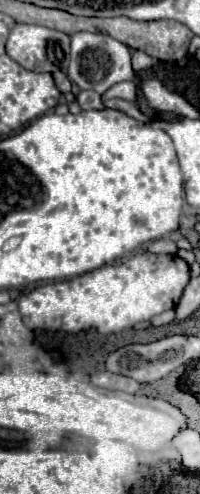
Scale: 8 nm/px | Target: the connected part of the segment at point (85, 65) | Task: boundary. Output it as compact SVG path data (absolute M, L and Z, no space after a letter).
M76 33L76 35L72 35L72 59L68 65L68 77L80 89L92 89L92 91L102 95L112 85L116 85L120 81L132 81L134 79L130 49L110 35Z

